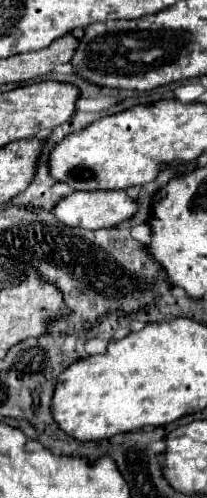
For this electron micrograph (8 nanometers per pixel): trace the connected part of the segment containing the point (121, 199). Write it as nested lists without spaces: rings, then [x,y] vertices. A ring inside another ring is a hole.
[[[77,193],[63,197],[55,207],[55,217],[71,227],[105,229],[129,221],[139,209],[135,197],[121,193]]]

